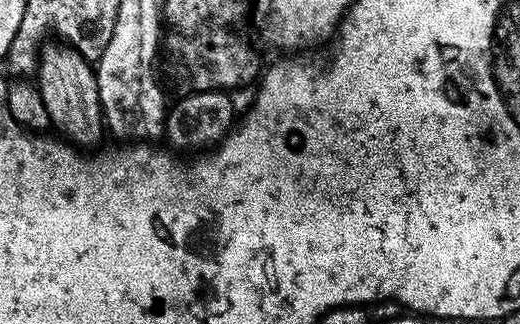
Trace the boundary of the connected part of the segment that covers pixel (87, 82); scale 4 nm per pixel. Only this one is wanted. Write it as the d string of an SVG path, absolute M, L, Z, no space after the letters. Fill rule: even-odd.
M60 43L43 44L38 54L36 84L44 107L48 107L50 124L67 142L75 146L94 145L104 137L100 91L96 87L96 69L73 48Z

